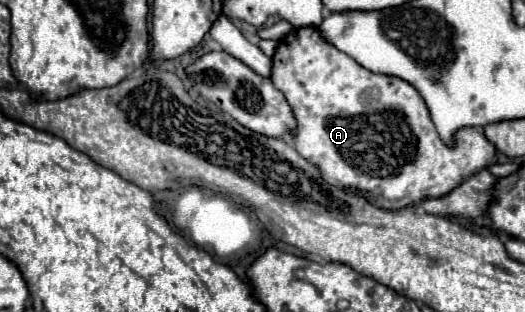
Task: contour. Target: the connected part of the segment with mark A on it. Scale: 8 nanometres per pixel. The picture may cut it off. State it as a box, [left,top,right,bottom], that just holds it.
[271,27,497,211]

